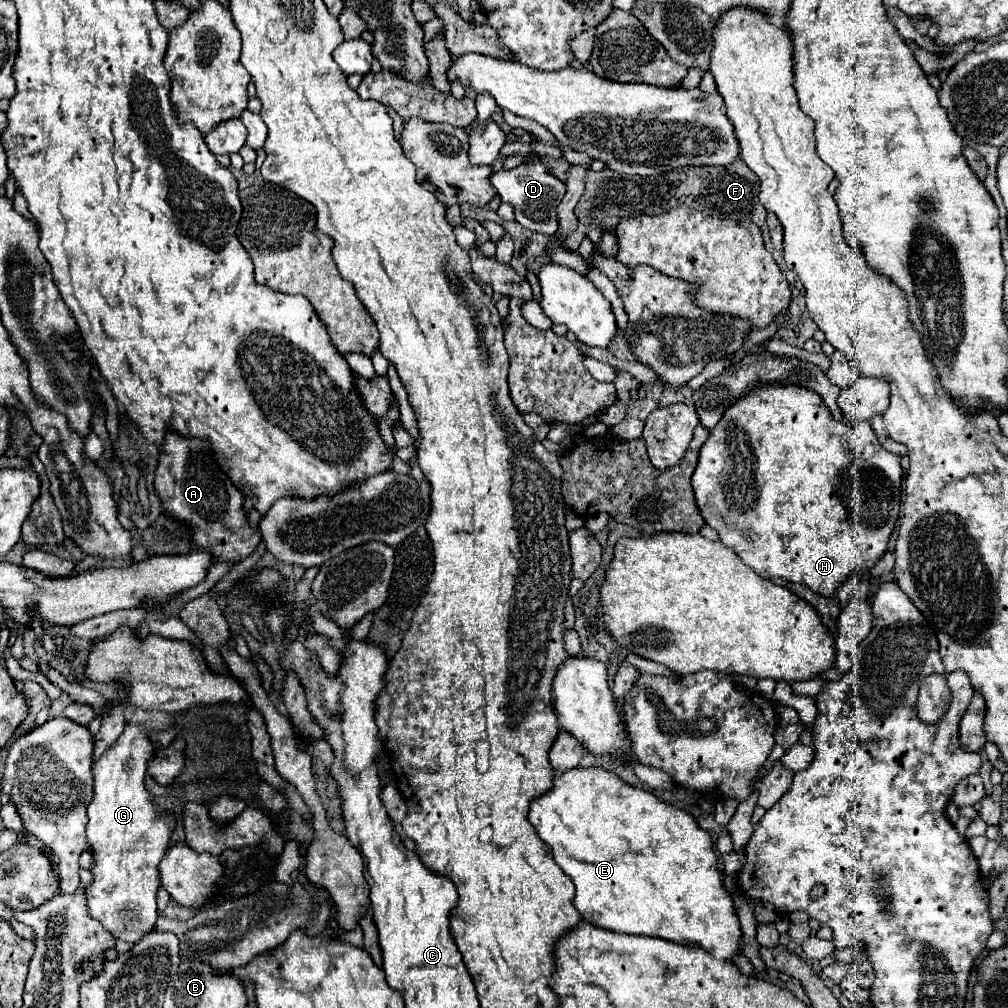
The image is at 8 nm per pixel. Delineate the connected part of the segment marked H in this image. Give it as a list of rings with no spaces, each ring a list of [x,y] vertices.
[[[763,386],[755,388],[751,394],[741,398],[737,404],[733,404],[719,424],[709,432],[707,442],[701,446],[699,452],[699,462],[693,472],[691,484],[695,492],[695,504],[703,516],[703,520],[717,530],[719,540],[733,548],[745,564],[755,568],[765,578],[785,578],[789,582],[805,584],[813,592],[821,596],[831,596],[835,598],[837,588],[859,568],[871,570],[887,552],[889,546],[889,536],[897,524],[899,518],[899,508],[901,508],[901,480],[903,480],[903,470],[899,464],[899,456],[887,452],[881,448],[875,432],[871,430],[869,422],[857,424],[857,426],[847,426],[845,422],[837,422],[831,412],[825,408],[821,396],[815,392],[809,392],[807,388],[799,386]]]

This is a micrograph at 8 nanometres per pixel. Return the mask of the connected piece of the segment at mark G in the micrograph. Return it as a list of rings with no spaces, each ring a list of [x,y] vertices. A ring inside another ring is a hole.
[[[125,726],[123,734],[119,736],[119,740],[93,764],[93,802],[87,806],[87,816],[89,816],[89,822],[87,822],[87,842],[91,846],[91,854],[93,854],[93,866],[91,866],[91,874],[93,874],[93,882],[89,884],[89,888],[85,890],[85,896],[87,896],[87,912],[89,916],[93,916],[95,920],[99,920],[103,924],[103,928],[107,928],[107,932],[111,932],[115,938],[119,940],[125,940],[125,942],[139,942],[147,932],[153,930],[157,918],[159,918],[159,912],[157,912],[157,902],[155,902],[155,896],[157,896],[157,888],[159,888],[159,872],[157,872],[157,864],[159,860],[163,858],[167,846],[169,846],[169,834],[173,830],[173,816],[167,816],[167,814],[161,814],[155,804],[153,804],[153,796],[147,792],[143,780],[145,780],[145,772],[147,772],[147,760],[151,758],[153,754],[153,746],[149,742],[149,736],[141,730],[141,726]]]

